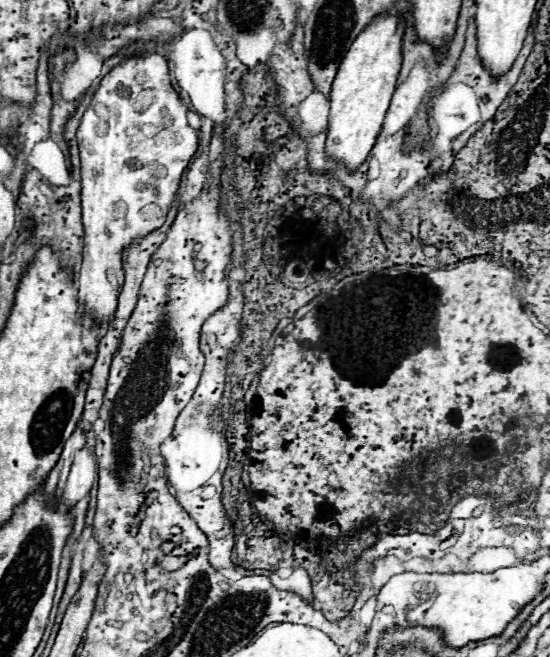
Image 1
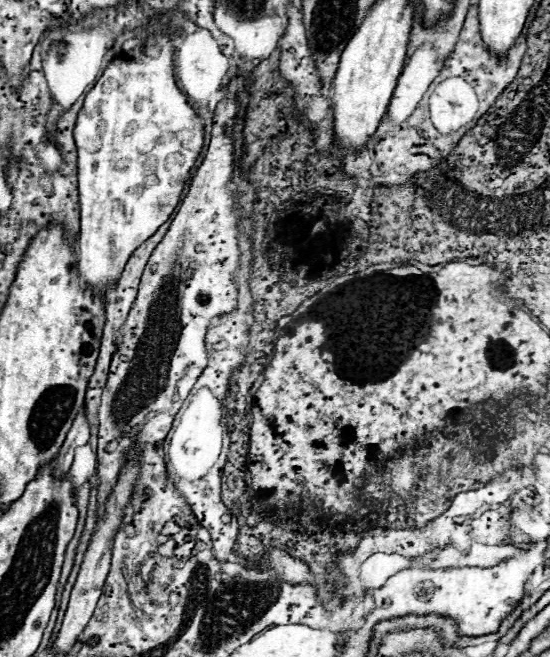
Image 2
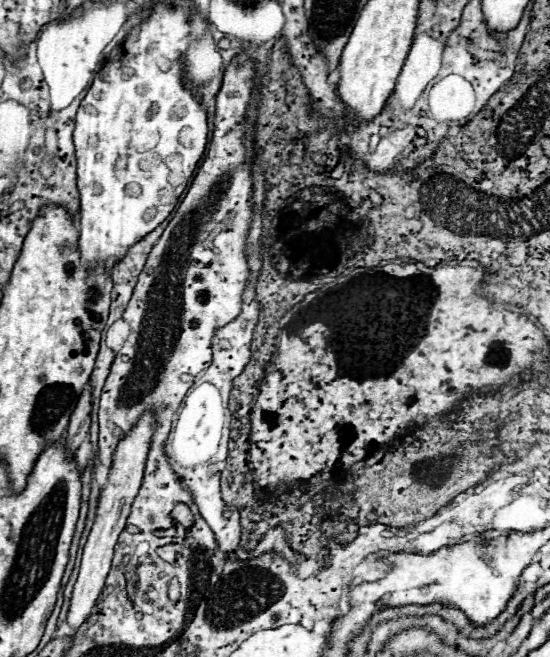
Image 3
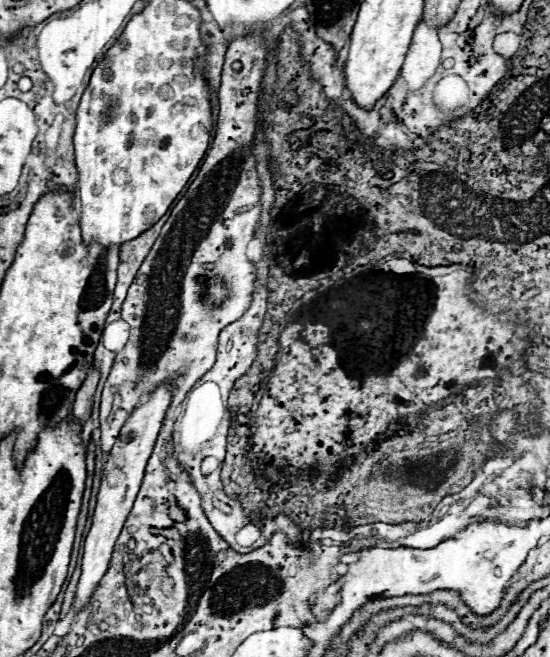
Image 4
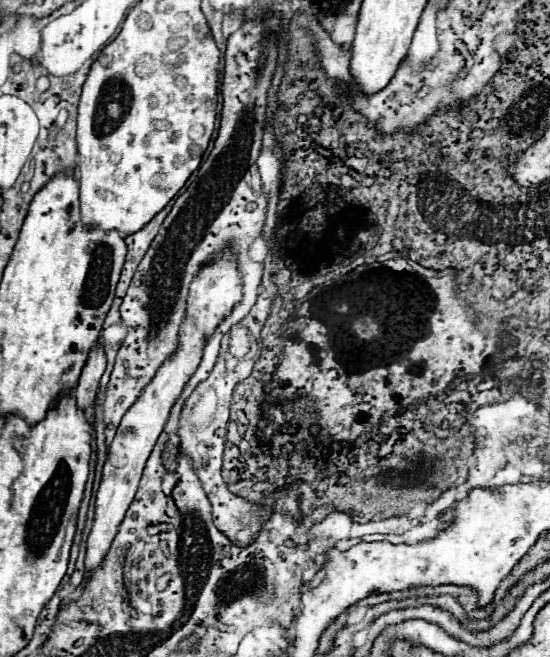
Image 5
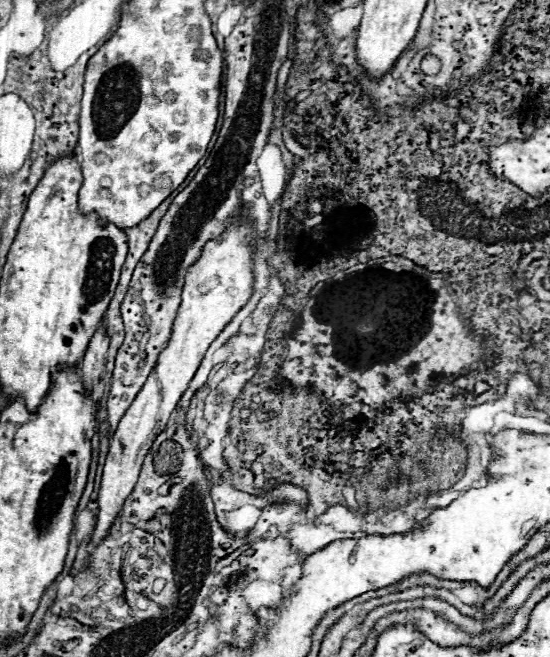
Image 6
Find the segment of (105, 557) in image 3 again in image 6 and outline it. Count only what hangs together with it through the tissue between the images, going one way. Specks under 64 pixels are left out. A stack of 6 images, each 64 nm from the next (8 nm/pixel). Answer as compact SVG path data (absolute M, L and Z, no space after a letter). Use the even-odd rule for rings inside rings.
M232 224L228 230L216 240L208 242L202 250L198 262L188 270L186 284L182 292L182 304L178 316L174 320L172 338L168 346L162 350L154 370L150 372L144 388L138 392L136 400L130 404L126 414L122 416L112 442L110 452L104 464L102 484L98 492L98 514L96 514L96 530L92 536L94 548L100 546L114 520L120 516L124 502L132 494L146 452L152 448L158 432L166 428L166 422L176 408L182 392L188 388L192 376L196 374L202 356L210 342L222 332L222 328L234 318L234 314L248 302L252 292L252 256L254 256L254 230L246 224Z

